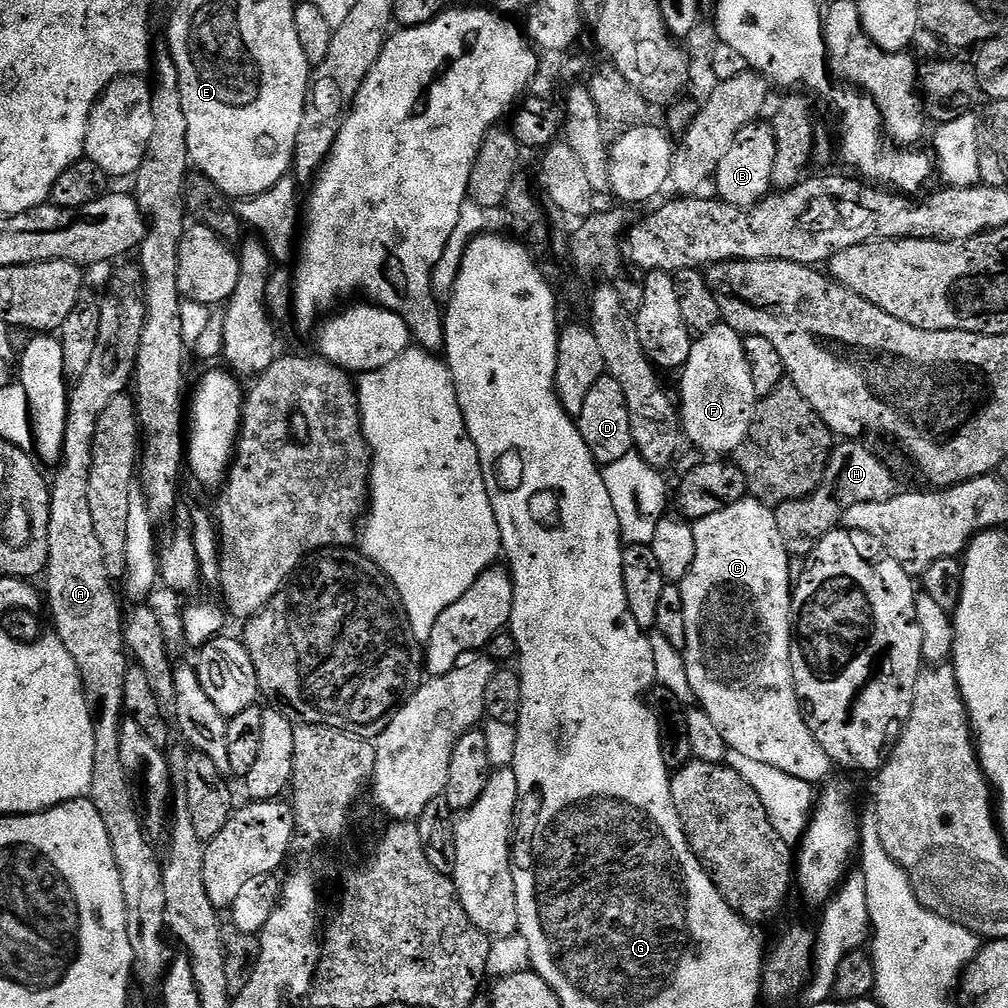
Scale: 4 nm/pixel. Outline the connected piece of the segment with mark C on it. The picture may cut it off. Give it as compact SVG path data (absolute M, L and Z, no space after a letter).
M745 498L734 502L734 506L726 506L726 510L718 510L718 514L710 514L706 518L692 524L694 530L694 566L686 578L679 581L682 594L682 610L686 614L686 642L682 649L686 678L690 682L690 690L698 705L714 724L721 738L728 743L731 751L746 754L746 758L754 758L754 762L764 762L766 766L774 766L774 770L782 770L794 778L808 781L816 786L829 779L828 771L833 771L834 765L827 754L818 746L808 729L808 721L802 711L800 697L796 695L796 683L792 677L790 666L790 650L792 649L792 590L794 587L794 568L788 565L790 549L782 542L782 534L778 534L778 522L775 511L760 500Z

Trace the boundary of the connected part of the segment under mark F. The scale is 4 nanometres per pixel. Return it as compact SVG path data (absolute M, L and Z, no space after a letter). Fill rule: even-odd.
M726 323L715 324L706 334L697 337L690 352L690 358L681 369L680 400L678 396L678 415L681 431L688 439L708 456L726 456L735 453L745 441L752 425L753 412L758 399L750 377L748 363L745 360L743 337Z

